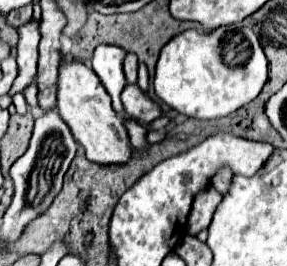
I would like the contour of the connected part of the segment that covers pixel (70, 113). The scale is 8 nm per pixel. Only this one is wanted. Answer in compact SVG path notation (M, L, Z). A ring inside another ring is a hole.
M61 57L59 65L59 83L57 83L57 111L61 119L69 125L75 141L85 147L89 161L95 163L125 163L131 157L131 145L127 137L127 129L123 125L123 117L111 107L109 93L101 85L101 79L87 67L83 61L67 61Z

